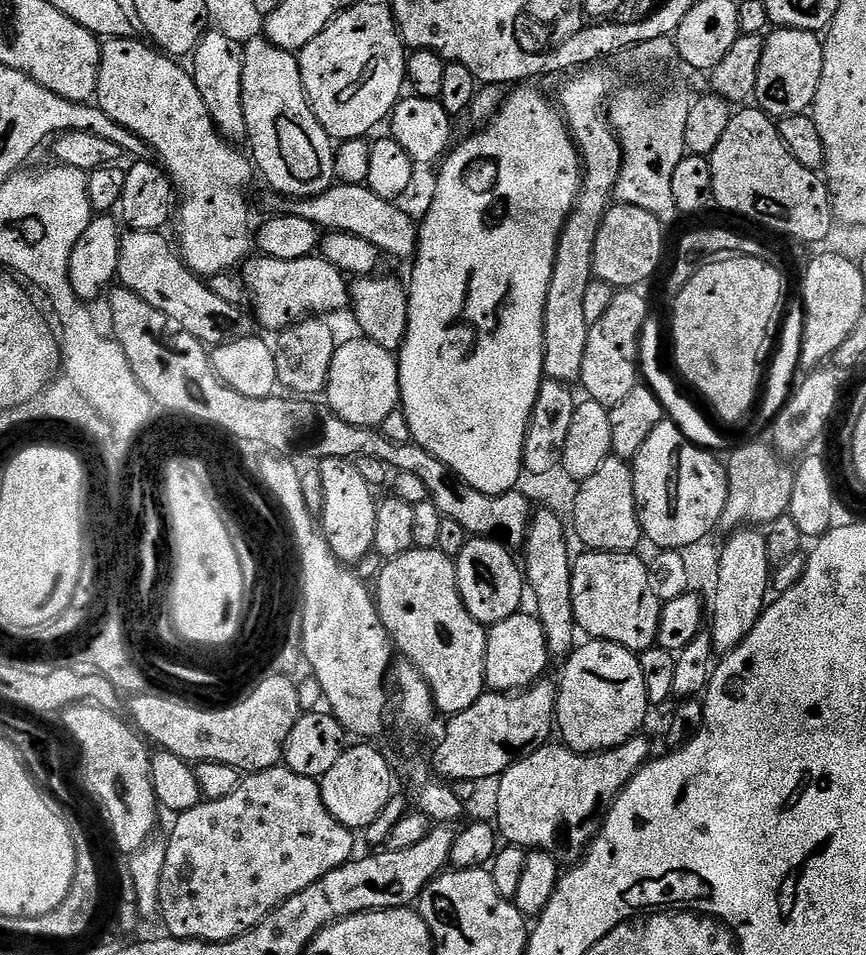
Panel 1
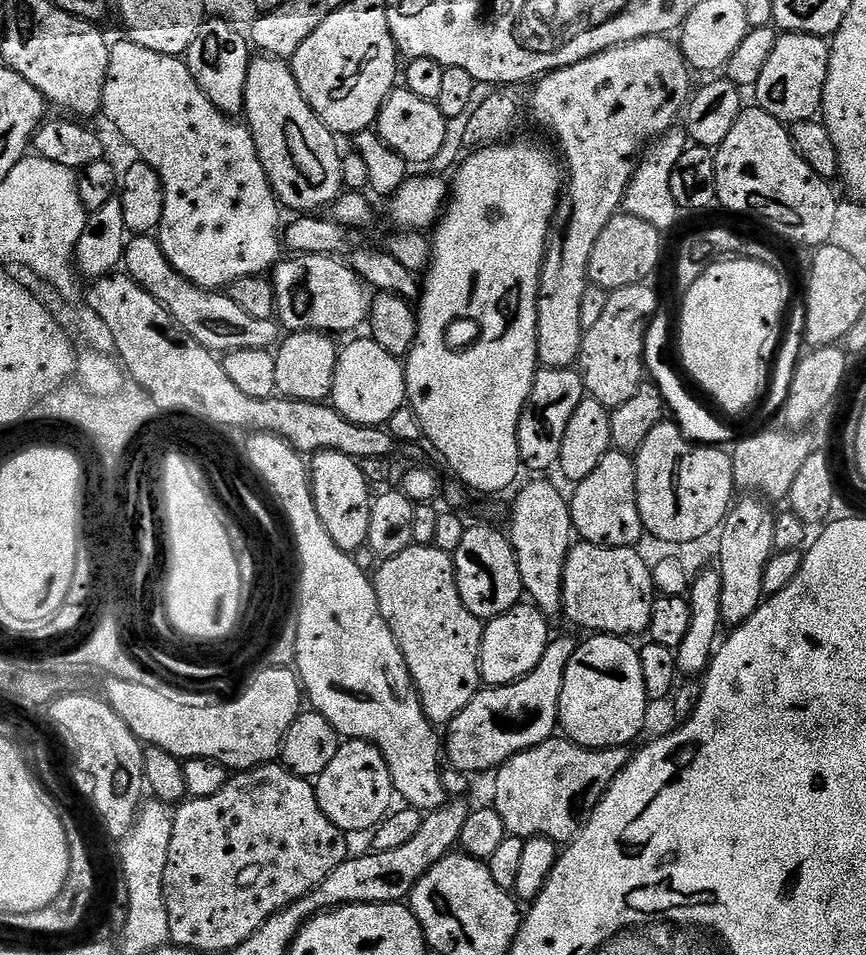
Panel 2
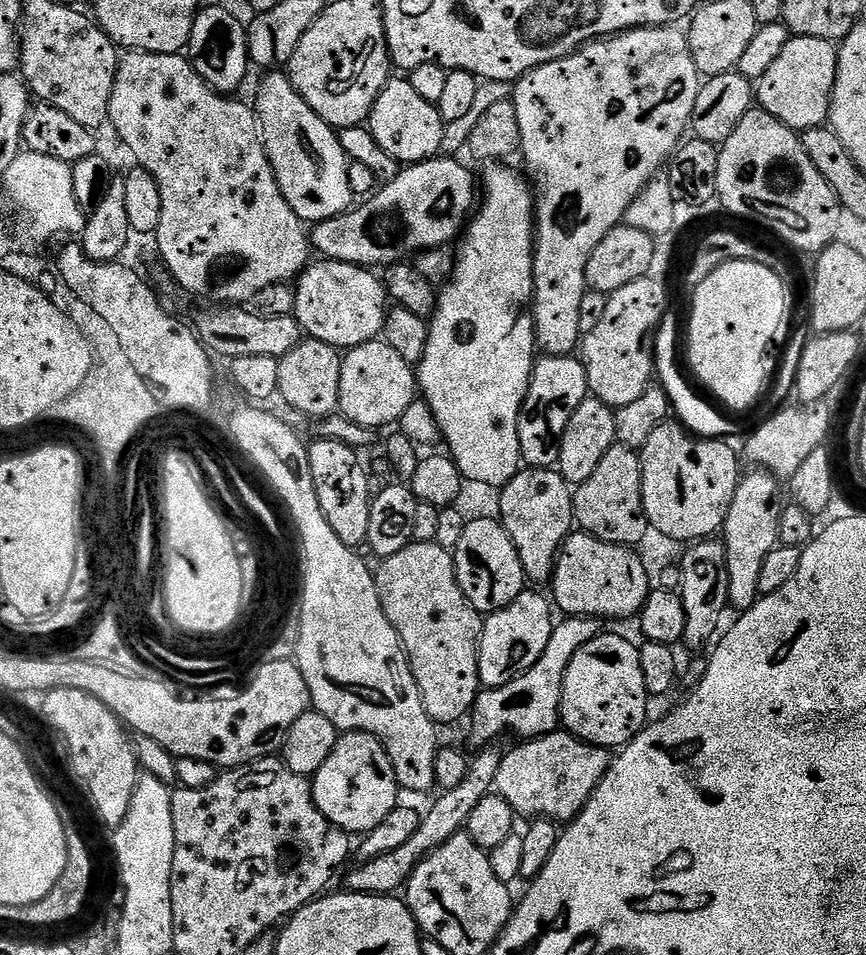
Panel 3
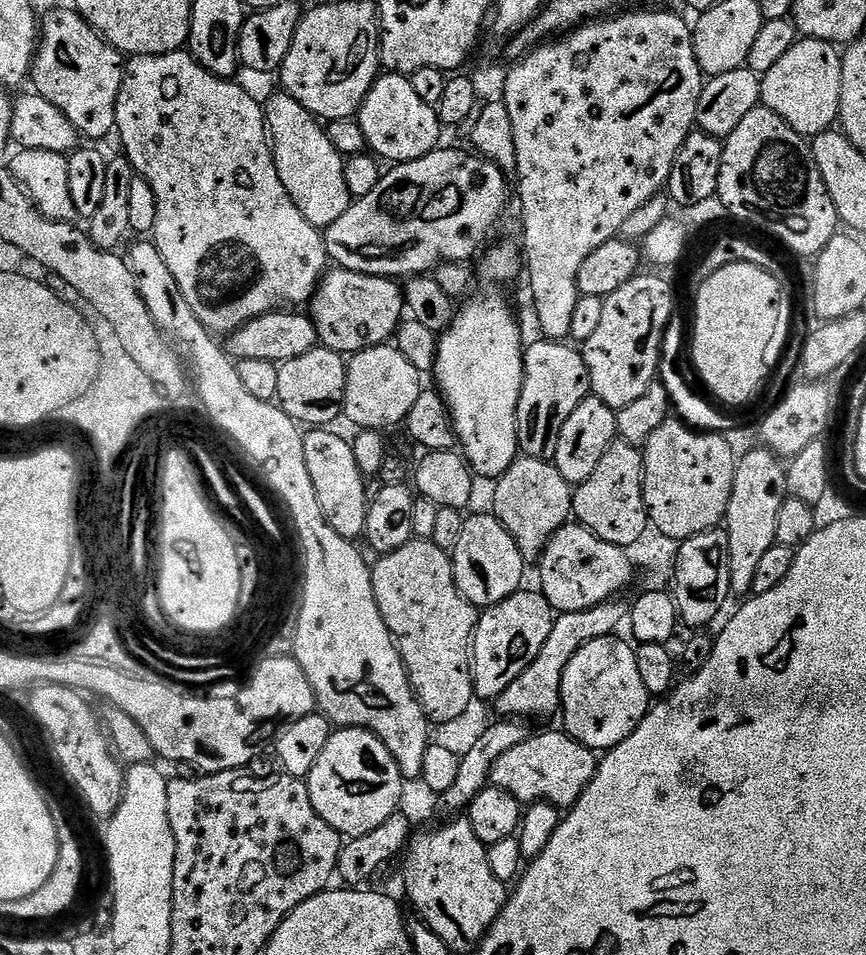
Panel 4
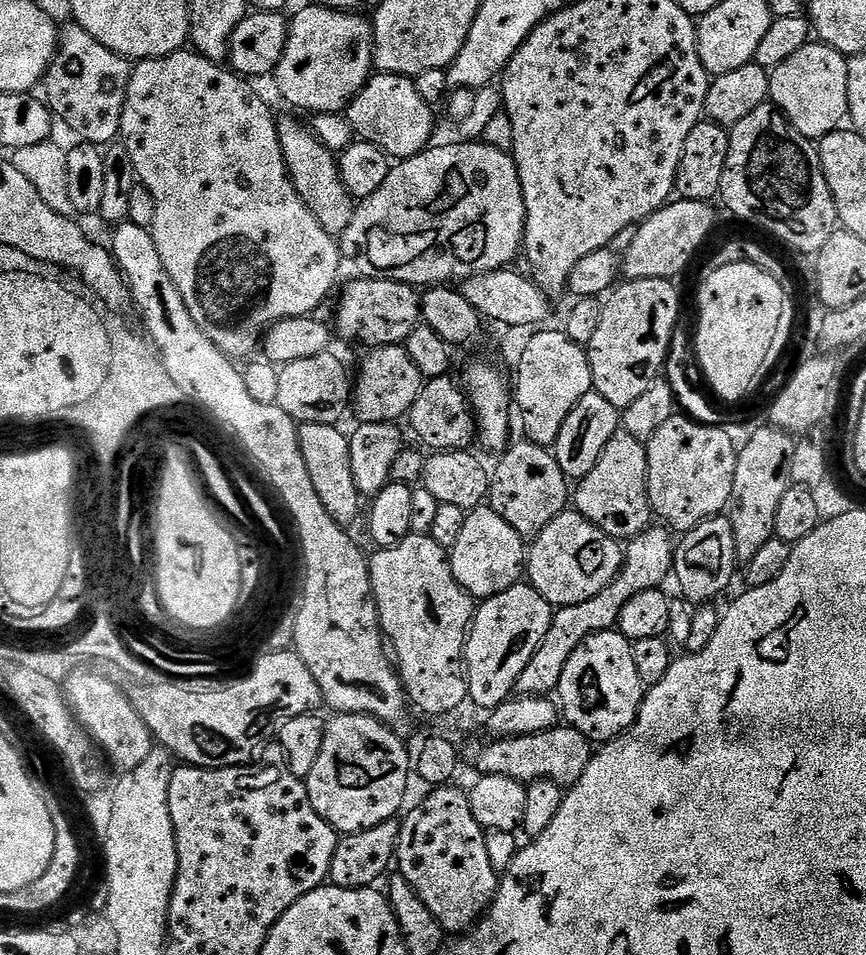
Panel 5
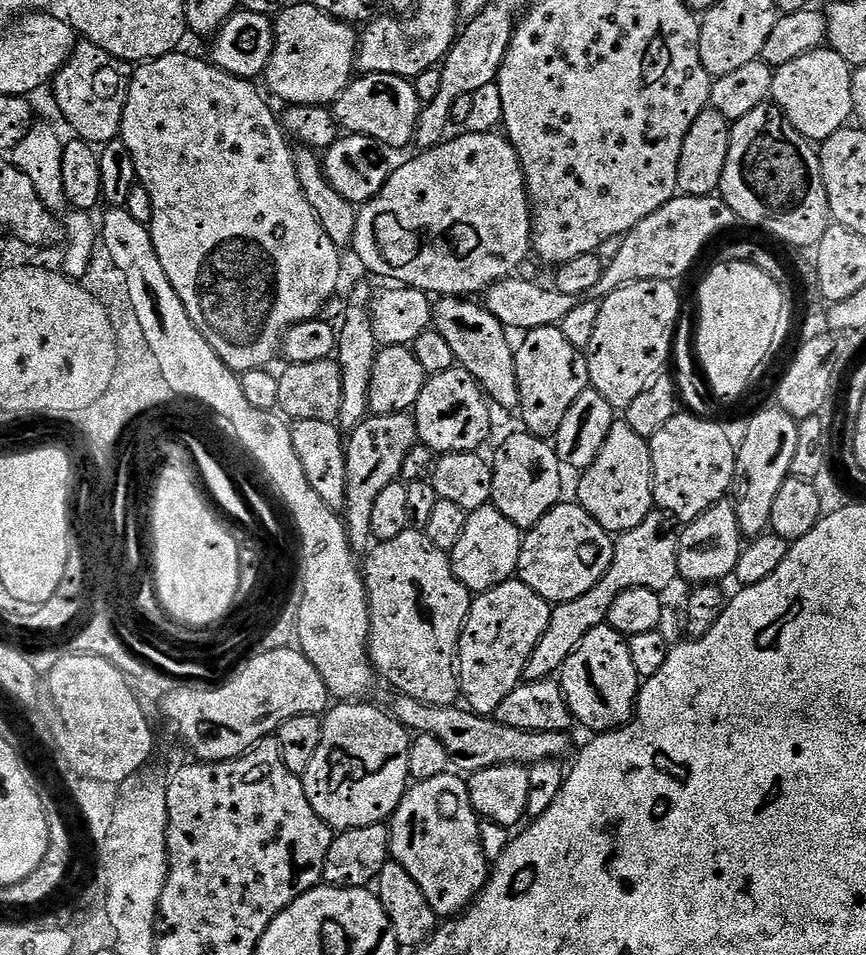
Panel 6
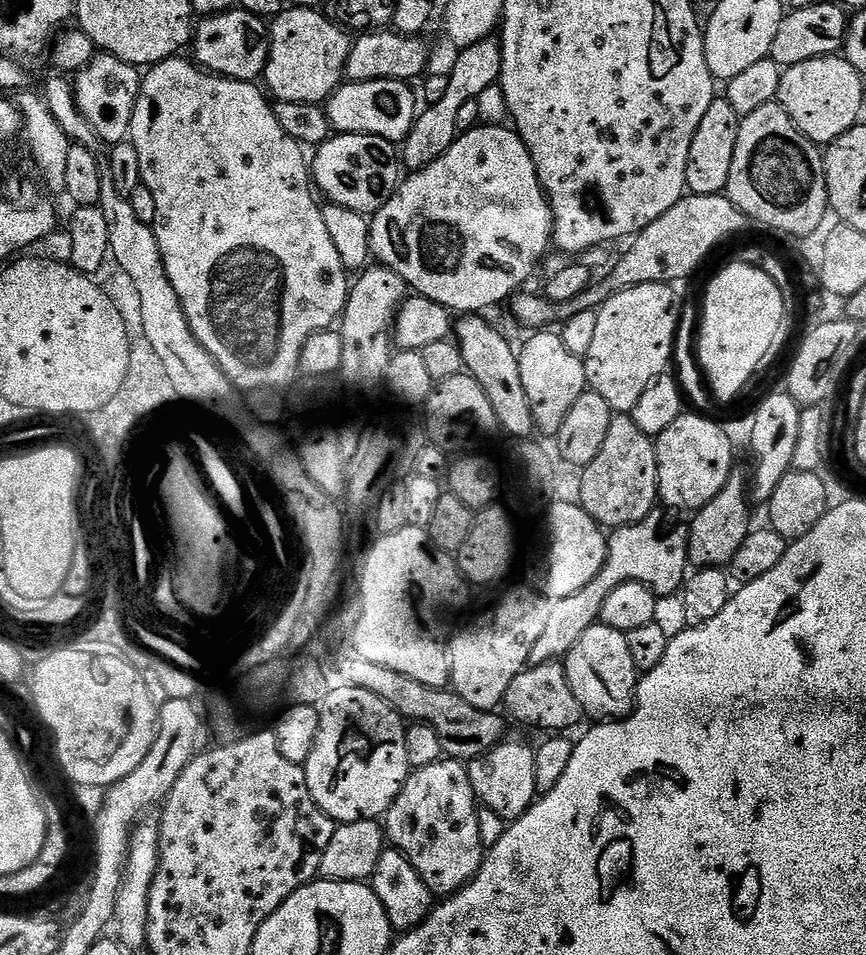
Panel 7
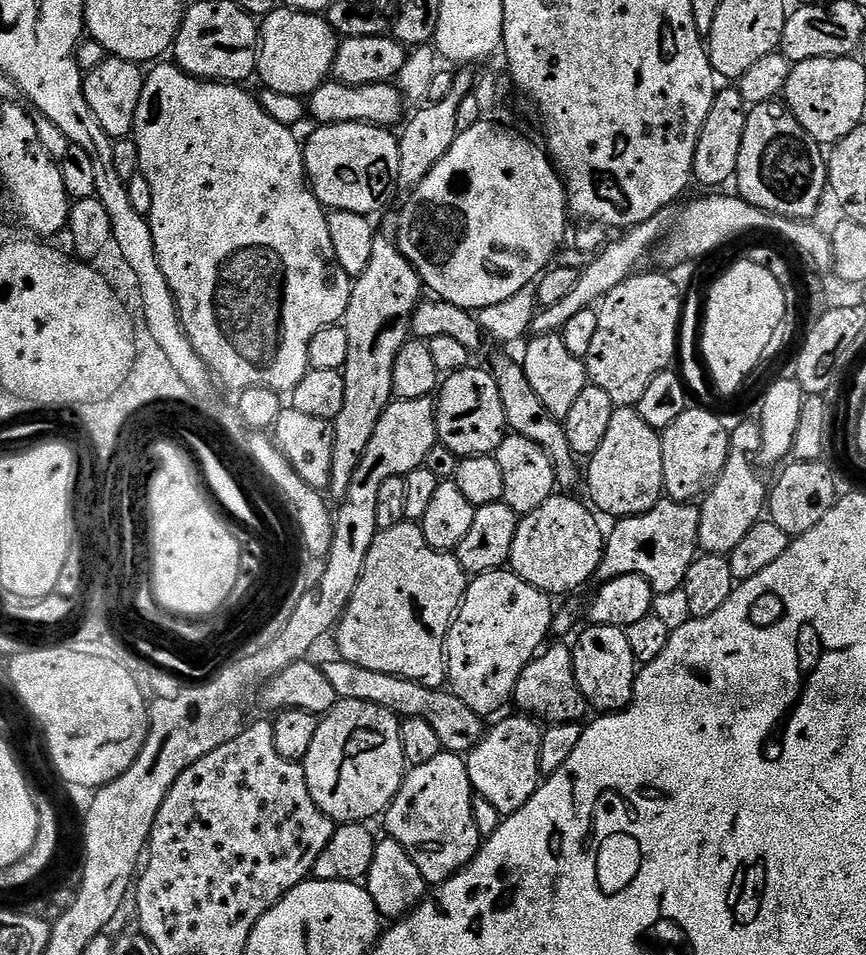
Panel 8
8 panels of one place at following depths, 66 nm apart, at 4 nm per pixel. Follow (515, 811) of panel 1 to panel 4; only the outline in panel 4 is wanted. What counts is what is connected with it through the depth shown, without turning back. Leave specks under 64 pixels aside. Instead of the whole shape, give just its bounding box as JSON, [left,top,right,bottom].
[490,731,597,810]

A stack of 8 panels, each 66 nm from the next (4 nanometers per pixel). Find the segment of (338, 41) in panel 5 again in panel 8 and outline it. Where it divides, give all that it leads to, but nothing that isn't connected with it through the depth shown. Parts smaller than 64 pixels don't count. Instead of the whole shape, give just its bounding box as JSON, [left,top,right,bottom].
[256,6,338,98]

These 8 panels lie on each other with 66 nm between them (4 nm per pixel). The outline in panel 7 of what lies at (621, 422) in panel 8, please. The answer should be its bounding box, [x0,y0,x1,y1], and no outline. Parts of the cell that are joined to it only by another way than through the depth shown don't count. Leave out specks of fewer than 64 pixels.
[579,415,658,530]

